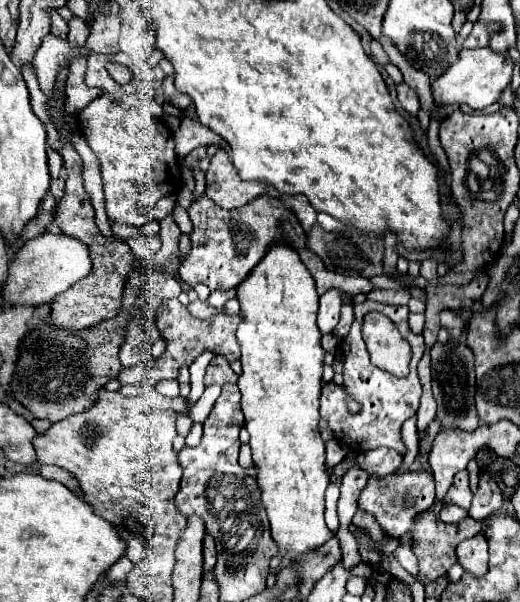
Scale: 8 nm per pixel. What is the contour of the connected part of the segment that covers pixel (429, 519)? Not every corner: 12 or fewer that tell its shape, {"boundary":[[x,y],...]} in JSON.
{"boundary":[[431,508],[415,518],[411,548],[421,584],[445,576],[457,544],[481,534],[467,516],[445,524]]}

